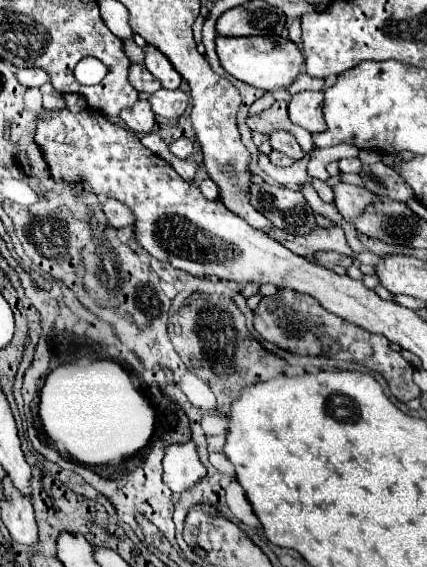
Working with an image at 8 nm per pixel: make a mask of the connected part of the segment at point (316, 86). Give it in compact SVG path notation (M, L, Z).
M300 73L300 77L296 77L296 81L290 85L290 93L300 93L300 91L322 91L324 89L324 79L316 79L310 77L308 73Z

